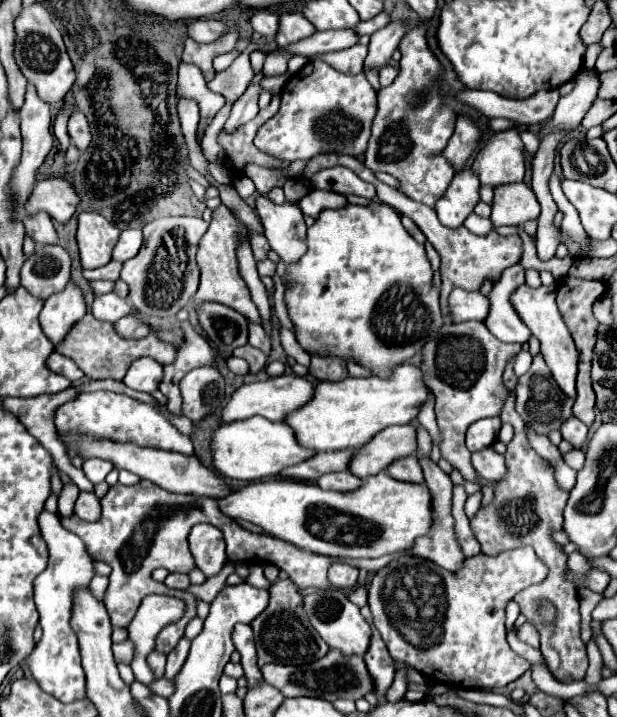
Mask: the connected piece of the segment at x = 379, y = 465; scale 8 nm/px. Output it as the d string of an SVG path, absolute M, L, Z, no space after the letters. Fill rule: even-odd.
M410 424L404 426L388 426L378 432L366 446L358 448L352 454L348 470L358 476L366 478L384 470L392 460L410 456L416 452L416 430Z

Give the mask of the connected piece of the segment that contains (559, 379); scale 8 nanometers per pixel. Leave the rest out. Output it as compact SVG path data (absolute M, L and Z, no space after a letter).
M559 282L551 286L541 285L540 288L530 288L530 286L520 286L514 294L512 294L512 304L516 308L516 312L520 314L520 318L524 320L524 324L530 328L530 332L540 340L540 352L556 380L556 384L560 386L560 390L568 396L574 398L576 396L576 370L578 370L578 350L574 346L574 340L570 336L568 326L564 324L558 308L556 308L556 289Z

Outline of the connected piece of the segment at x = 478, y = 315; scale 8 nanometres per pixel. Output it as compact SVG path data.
M456 288L450 294L448 310L452 322L464 320L484 320L488 316L488 298L480 292L468 292L464 288Z

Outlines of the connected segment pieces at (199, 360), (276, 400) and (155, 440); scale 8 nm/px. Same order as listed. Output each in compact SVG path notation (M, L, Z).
M190 320L180 322L180 328L184 332L184 342L178 348L178 356L174 360L172 366L164 368L164 380L160 384L160 392L168 398L166 408L172 414L180 414L180 390L176 386L176 382L180 382L180 378L184 374L188 374L188 370L194 370L196 366L214 366L216 358L210 352L210 344L194 330L194 326L190 324Z
M282 374L278 378L268 378L264 382L254 382L254 384L244 384L240 386L232 398L228 400L228 404L222 408L222 422L236 422L236 420L244 420L244 418L252 418L252 416L264 416L272 422L282 420L288 412L300 408L302 404L306 404L312 398L314 386L308 378L304 376L296 376L296 374Z
M92 392L80 394L80 398L66 402L56 410L56 428L58 432L80 430L94 434L96 438L108 438L116 442L134 442L138 446L150 446L160 450L174 450L180 454L194 454L192 442L188 436L180 434L154 406L142 404L128 396L120 396L114 392Z

